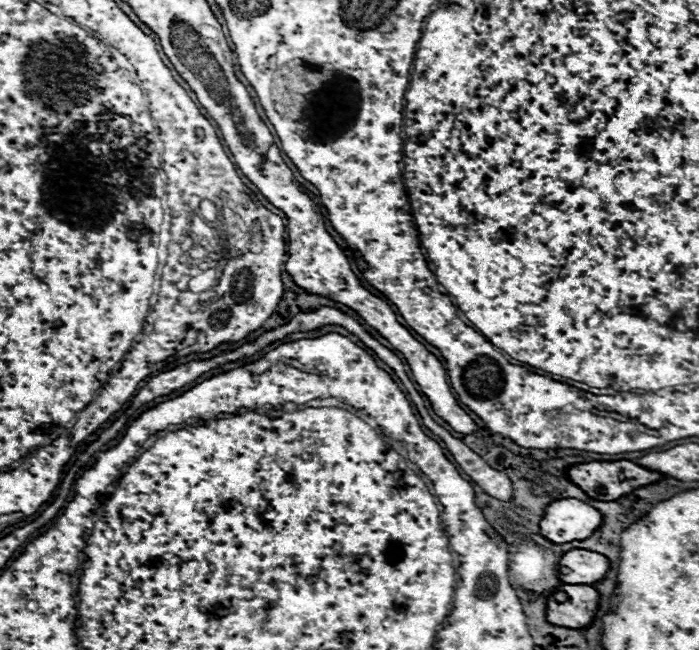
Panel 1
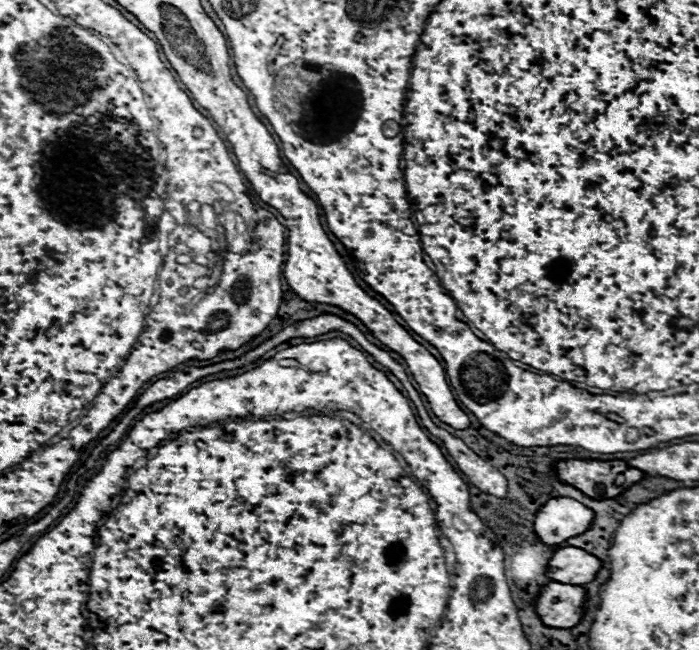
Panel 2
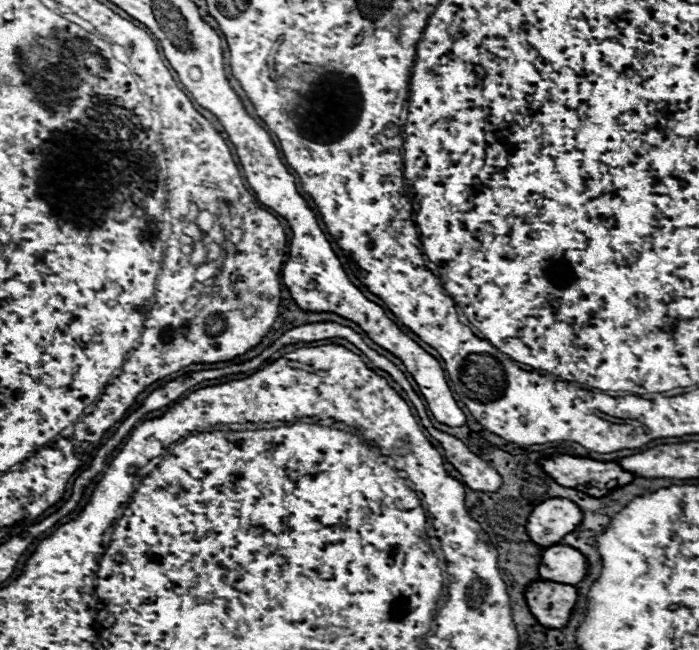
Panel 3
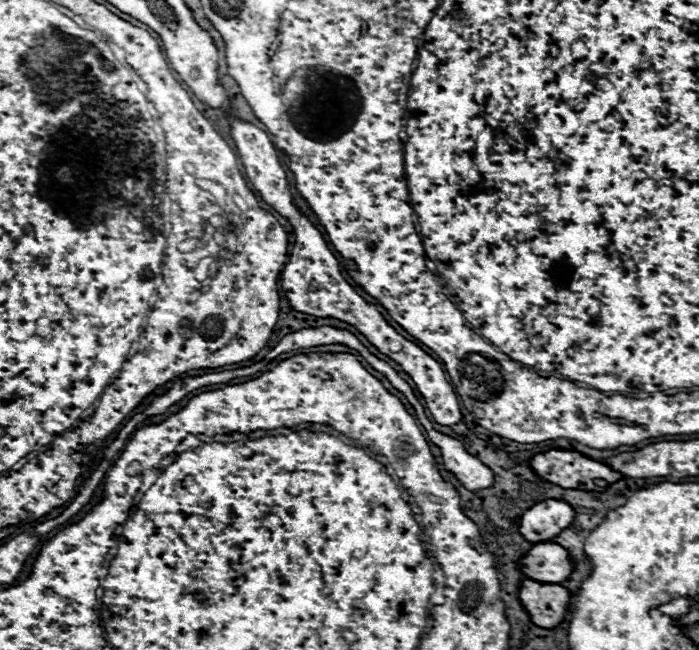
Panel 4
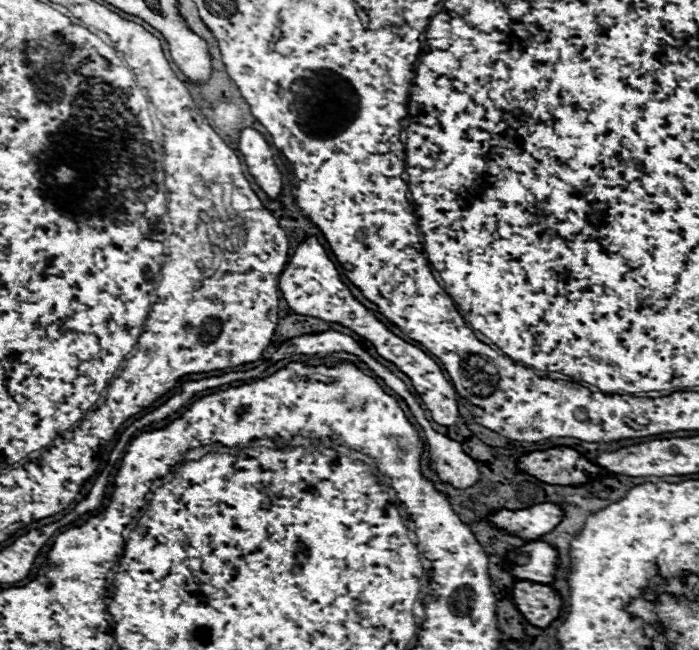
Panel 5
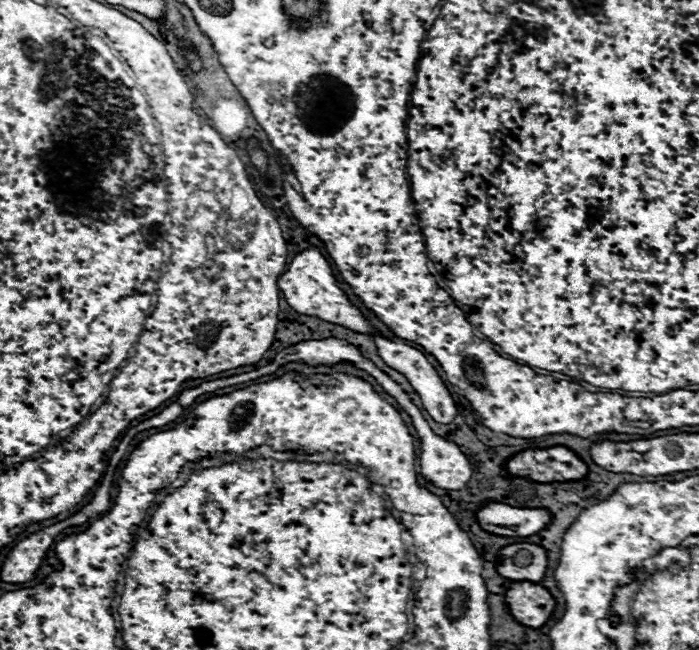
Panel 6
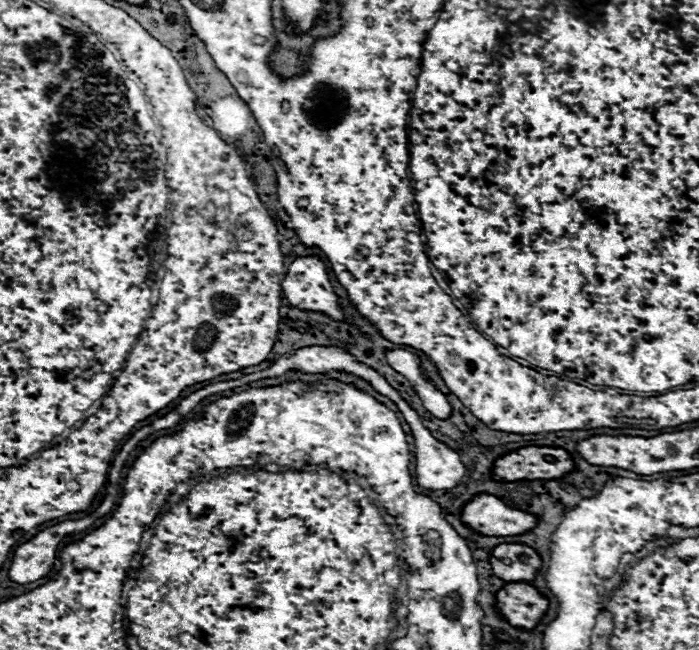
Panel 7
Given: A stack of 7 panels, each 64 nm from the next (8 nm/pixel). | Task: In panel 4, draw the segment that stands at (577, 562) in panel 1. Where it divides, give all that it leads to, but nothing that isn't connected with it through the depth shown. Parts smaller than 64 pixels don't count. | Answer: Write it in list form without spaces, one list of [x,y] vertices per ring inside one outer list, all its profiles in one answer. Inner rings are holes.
[[[540,542],[526,554],[522,572],[536,580],[548,584],[562,584],[576,570],[576,564],[566,548],[554,542]]]

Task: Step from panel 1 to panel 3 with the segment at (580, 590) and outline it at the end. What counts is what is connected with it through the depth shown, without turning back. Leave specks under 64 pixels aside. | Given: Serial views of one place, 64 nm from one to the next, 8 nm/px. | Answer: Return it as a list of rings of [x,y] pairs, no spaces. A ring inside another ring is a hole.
[[[534,582],[526,590],[526,604],[534,618],[548,628],[564,628],[570,620],[578,590],[570,584],[558,582]]]

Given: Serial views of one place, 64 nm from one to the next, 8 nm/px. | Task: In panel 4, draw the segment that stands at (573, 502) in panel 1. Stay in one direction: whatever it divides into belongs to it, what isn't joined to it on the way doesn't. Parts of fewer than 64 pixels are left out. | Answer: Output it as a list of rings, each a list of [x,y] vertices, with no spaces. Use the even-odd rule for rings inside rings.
[[[544,500],[526,510],[526,514],[522,514],[520,534],[524,534],[524,538],[534,544],[546,540],[550,542],[552,538],[556,538],[556,534],[568,528],[572,520],[574,520],[574,510],[572,506],[568,506],[568,502]]]

